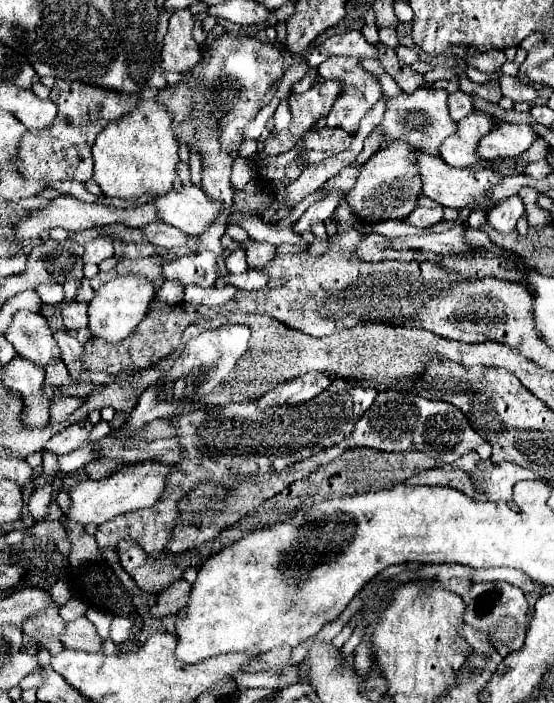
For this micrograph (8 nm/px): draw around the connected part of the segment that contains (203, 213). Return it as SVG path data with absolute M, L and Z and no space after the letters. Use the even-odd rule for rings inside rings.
M196 185L158 197L156 207L164 223L178 227L192 237L202 235L214 219L224 213L224 203L208 199Z

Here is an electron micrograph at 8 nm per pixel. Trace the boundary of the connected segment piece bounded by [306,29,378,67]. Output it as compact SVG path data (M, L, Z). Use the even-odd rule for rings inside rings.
M350 29L326 39L322 45L312 49L306 55L306 63L308 67L318 67L332 55L344 55L344 57L356 57L356 59L364 59L364 57L378 59L378 49L372 43L368 43L360 31Z

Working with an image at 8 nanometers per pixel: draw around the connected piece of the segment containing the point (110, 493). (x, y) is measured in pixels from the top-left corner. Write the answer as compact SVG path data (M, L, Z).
M148 461L148 463L122 465L116 471L112 471L110 477L100 479L100 481L94 481L94 479L78 481L70 491L70 509L64 513L64 519L66 519L64 525L66 527L90 525L90 523L102 525L114 519L116 515L138 511L142 507L152 507L164 491L164 481L168 473L170 473L168 463Z

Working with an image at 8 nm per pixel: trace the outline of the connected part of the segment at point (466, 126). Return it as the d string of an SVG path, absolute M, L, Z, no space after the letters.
M476 111L458 121L458 131L450 135L440 149L440 157L452 167L492 167L490 161L478 157L478 143L492 131L492 121L484 113Z

